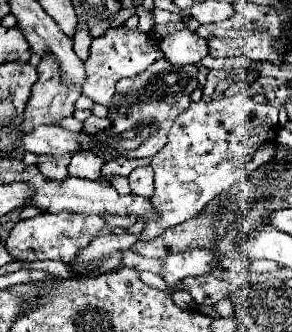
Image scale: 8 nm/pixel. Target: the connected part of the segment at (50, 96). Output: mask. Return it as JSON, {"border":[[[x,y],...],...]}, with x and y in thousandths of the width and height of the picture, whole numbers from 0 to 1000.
{"border":[[[154,163],[127,211],[134,241],[113,253],[79,337],[79,398],[106,398],[134,373],[188,373],[209,355],[243,349],[250,307],[277,289],[277,265],[250,265],[250,253],[223,253],[223,241],[209,241],[209,205],[195,205],[195,181],[182,181],[182,169]]]}

